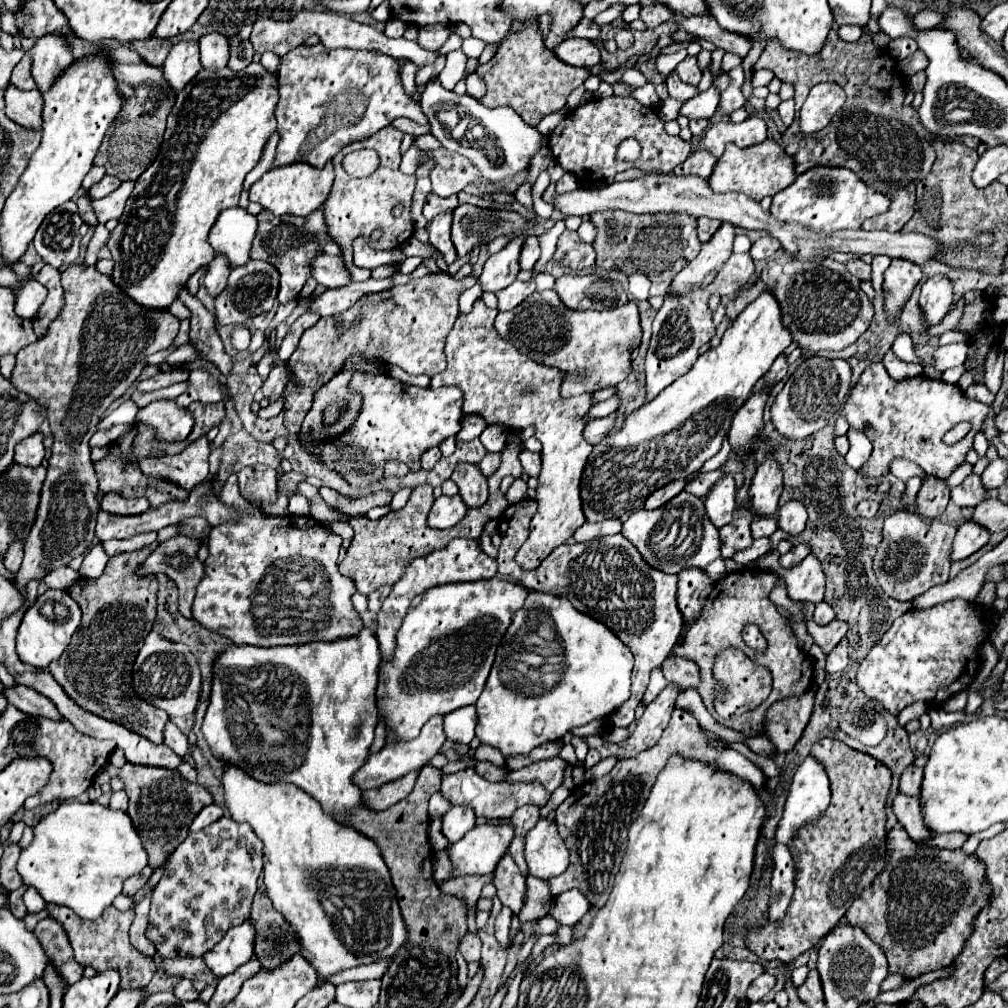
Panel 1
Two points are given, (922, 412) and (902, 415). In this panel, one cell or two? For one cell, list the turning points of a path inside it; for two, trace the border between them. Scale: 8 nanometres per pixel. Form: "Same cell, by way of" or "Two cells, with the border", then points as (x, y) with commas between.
Same cell, by way of (912, 418)

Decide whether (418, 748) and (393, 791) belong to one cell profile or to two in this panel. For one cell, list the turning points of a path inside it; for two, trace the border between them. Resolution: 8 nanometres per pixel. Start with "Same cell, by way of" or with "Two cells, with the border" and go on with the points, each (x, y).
Two cells, with the border (363, 793), (366, 790), (379, 788), (388, 782), (394, 782), (394, 780), (398, 780), (398, 778), (402, 778), (402, 776), (410, 772), (419, 771)

